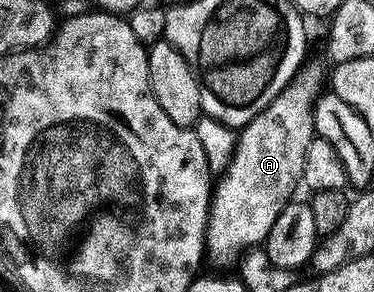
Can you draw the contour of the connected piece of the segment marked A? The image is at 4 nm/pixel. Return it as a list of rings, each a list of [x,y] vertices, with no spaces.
[[[304,62],[285,89],[238,132],[231,160],[213,187],[205,246],[208,260],[231,263],[246,247],[262,244],[281,209],[292,202],[291,194],[303,178],[305,153],[317,138],[315,102],[325,91],[325,67],[323,71],[321,64],[311,62]]]

